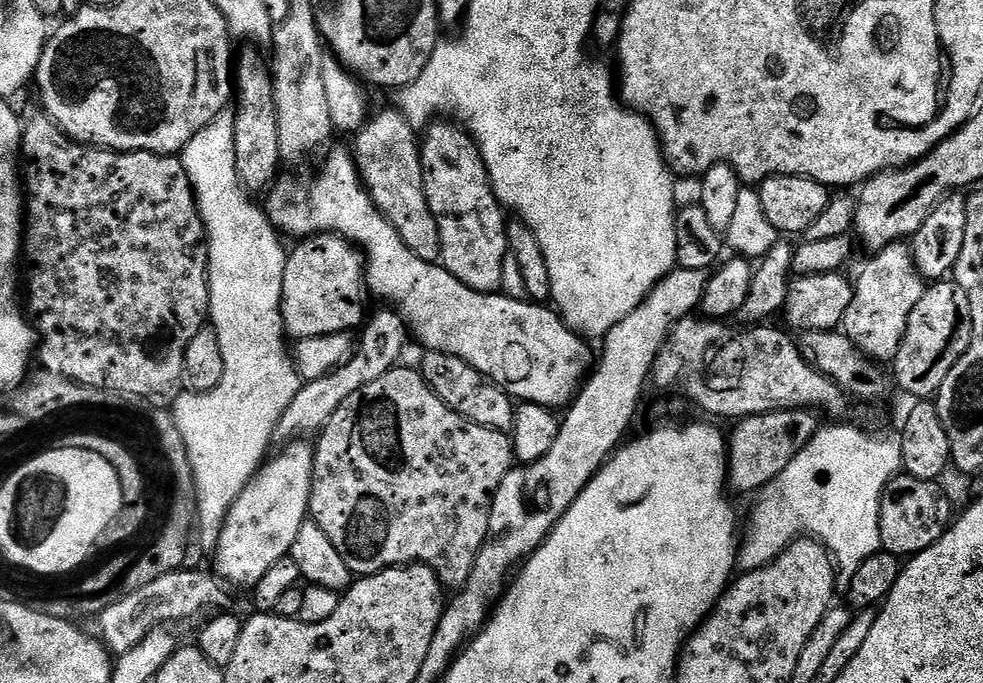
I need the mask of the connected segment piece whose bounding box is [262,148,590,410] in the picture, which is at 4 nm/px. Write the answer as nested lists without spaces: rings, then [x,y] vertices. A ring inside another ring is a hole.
[[[344,148],[334,149],[325,158],[322,172],[312,186],[283,176],[267,189],[268,201],[263,201],[262,204],[268,221],[277,232],[285,237],[307,238],[317,234],[331,234],[351,240],[364,257],[367,291],[371,295],[373,292],[378,299],[388,303],[385,305],[395,309],[409,333],[415,339],[417,336],[425,344],[425,349],[462,358],[462,362],[474,366],[474,370],[488,377],[493,384],[500,385],[517,401],[540,404],[553,410],[571,405],[590,372],[588,348],[584,345],[587,343],[585,337],[573,332],[551,307],[540,302],[515,300],[496,292],[475,292],[470,286],[454,278],[454,274],[447,272],[439,263],[431,264],[418,258],[412,253],[410,246],[402,242],[398,230],[390,226],[384,213],[378,210],[378,206],[370,198],[364,181],[360,178],[360,171],[356,169],[353,153],[349,149],[348,152]]]

